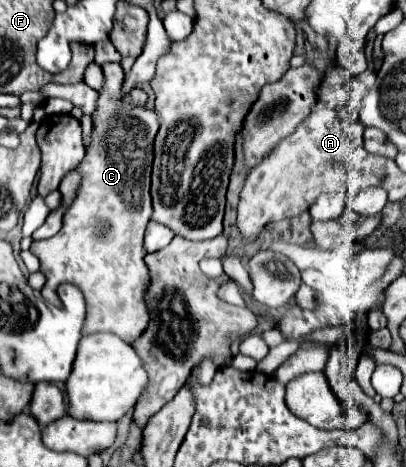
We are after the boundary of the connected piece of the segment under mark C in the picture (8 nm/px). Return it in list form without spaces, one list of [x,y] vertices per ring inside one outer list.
[[[103,64],[103,88],[99,90],[97,108],[93,112],[93,130],[91,130],[91,144],[83,162],[77,166],[81,174],[81,184],[75,192],[71,206],[63,214],[63,228],[47,240],[39,240],[31,244],[31,252],[41,262],[41,272],[47,276],[47,284],[43,286],[41,294],[47,302],[61,306],[57,298],[57,286],[63,282],[71,282],[79,286],[87,300],[87,316],[83,324],[83,334],[93,332],[111,332],[133,344],[149,324],[149,310],[145,302],[147,288],[151,284],[149,268],[145,264],[145,248],[143,248],[143,234],[145,226],[151,218],[151,164],[153,164],[153,138],[159,130],[159,120],[153,110],[139,108],[133,104],[123,102],[121,84],[123,84],[123,70],[121,64]]]

